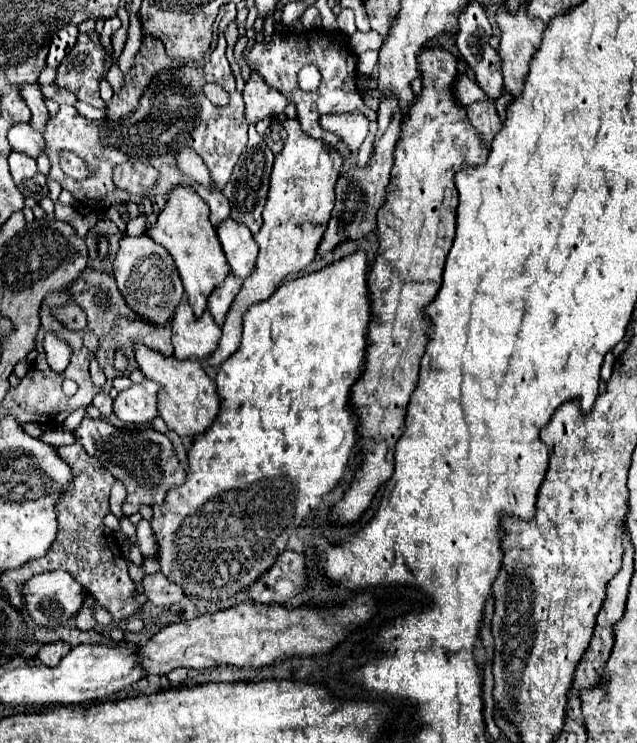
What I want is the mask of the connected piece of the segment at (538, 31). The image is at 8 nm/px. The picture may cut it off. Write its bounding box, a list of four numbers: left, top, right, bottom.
[496,6,544,98]

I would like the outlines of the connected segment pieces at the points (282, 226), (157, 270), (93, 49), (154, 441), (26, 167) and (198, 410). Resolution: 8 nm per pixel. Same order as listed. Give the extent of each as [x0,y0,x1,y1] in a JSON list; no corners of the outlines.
[[204,120,342,368],[114,234,184,324],[54,34,112,109],[74,418,186,516],[8,152,48,200],[134,344,218,446]]

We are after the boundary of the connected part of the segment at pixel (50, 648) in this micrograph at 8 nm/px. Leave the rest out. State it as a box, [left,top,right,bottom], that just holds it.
[38,642,70,666]

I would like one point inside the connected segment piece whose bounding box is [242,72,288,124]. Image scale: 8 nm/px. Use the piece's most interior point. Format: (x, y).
(262, 101)

